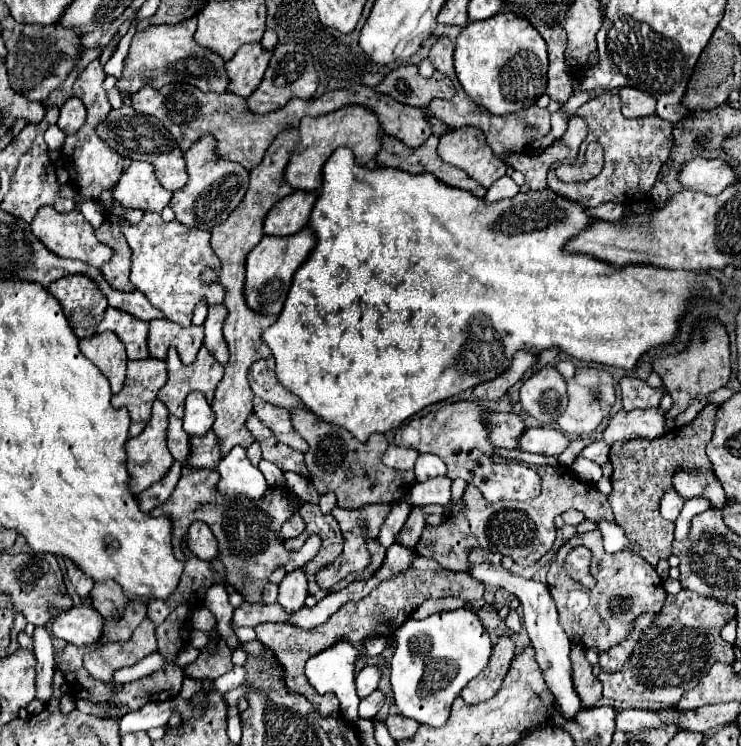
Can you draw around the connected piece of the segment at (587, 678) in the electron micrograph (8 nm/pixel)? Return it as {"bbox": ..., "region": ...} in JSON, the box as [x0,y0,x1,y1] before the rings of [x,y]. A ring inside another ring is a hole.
{"bbox":[571,641,601,709],"region":[[[575,641],[573,649],[571,649],[571,665],[573,665],[573,675],[571,675],[573,677],[573,687],[575,687],[575,693],[581,699],[583,709],[595,707],[601,699],[601,683],[593,675],[591,665],[585,659],[579,641]]]}

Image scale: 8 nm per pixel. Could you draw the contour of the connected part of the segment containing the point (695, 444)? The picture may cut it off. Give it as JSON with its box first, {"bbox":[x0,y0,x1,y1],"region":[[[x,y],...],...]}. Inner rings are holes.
{"bbox":[609,405,715,567],"region":[[[707,405],[699,417],[685,425],[675,427],[673,431],[665,433],[663,437],[655,441],[647,439],[633,439],[629,443],[615,443],[609,451],[609,459],[613,463],[613,491],[609,495],[609,505],[613,509],[617,525],[625,531],[627,539],[631,543],[639,543],[639,555],[653,567],[657,567],[659,559],[665,559],[671,555],[671,541],[673,541],[673,523],[661,519],[659,515],[659,501],[667,489],[673,487],[671,475],[677,467],[687,469],[699,469],[699,471],[711,471],[711,463],[705,455],[705,447],[713,435],[715,425],[715,405]],[[643,495],[643,509],[639,499]]]}

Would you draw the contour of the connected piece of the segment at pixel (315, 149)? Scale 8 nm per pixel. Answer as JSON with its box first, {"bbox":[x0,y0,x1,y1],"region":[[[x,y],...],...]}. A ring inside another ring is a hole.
{"bbox":[285,107,379,191],"region":[[[343,107],[339,111],[321,115],[321,117],[303,117],[299,125],[299,143],[293,149],[293,155],[285,167],[285,183],[293,189],[317,191],[323,181],[323,165],[337,147],[349,147],[359,165],[369,165],[379,151],[379,121],[367,107]]]}

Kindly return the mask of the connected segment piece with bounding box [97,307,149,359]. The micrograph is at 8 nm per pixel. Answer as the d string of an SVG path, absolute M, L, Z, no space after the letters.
M109 307L105 311L105 319L97 327L97 333L113 331L123 341L129 359L147 359L147 329L149 325L145 321L139 321L129 313Z

